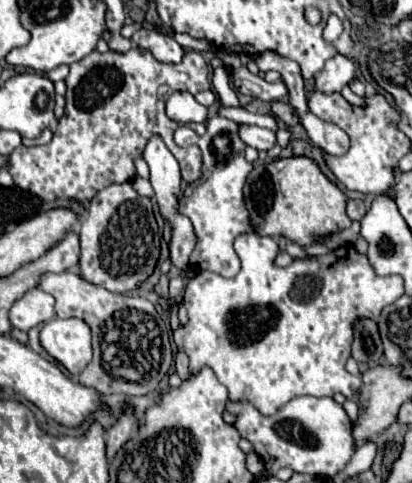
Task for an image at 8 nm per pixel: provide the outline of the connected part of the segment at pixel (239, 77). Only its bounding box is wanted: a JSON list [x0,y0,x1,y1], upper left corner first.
[217,50,287,102]

